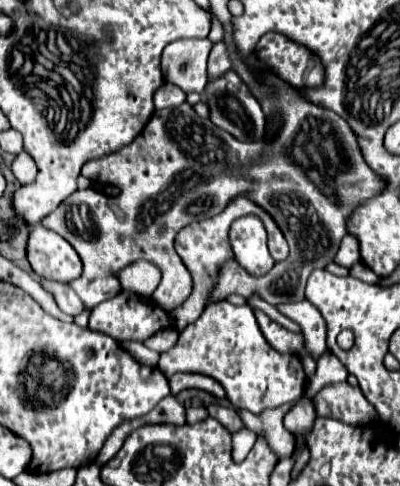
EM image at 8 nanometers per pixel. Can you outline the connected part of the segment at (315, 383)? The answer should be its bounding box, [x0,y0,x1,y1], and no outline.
[304,353,349,397]

